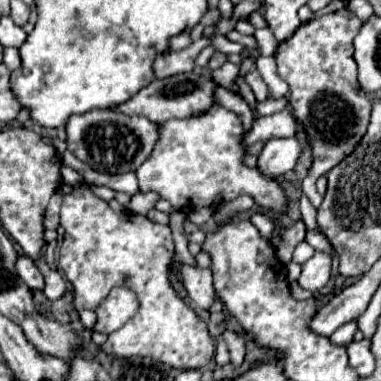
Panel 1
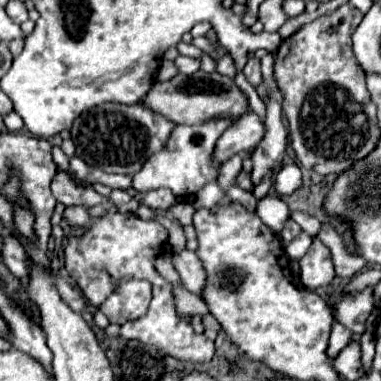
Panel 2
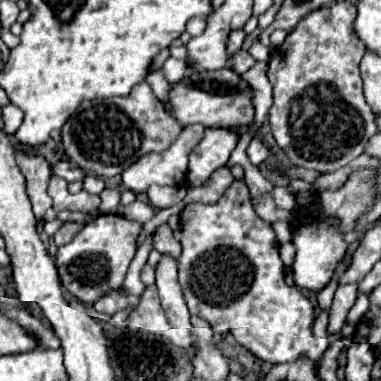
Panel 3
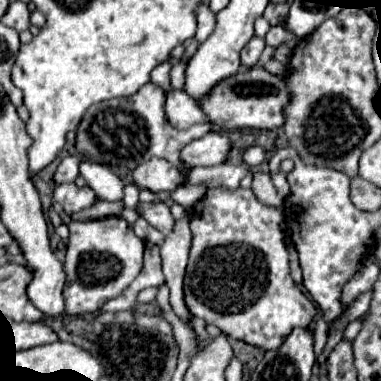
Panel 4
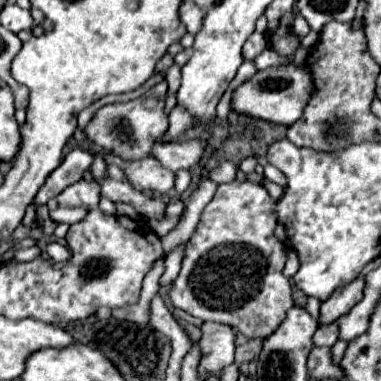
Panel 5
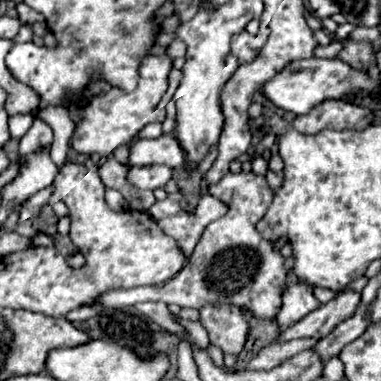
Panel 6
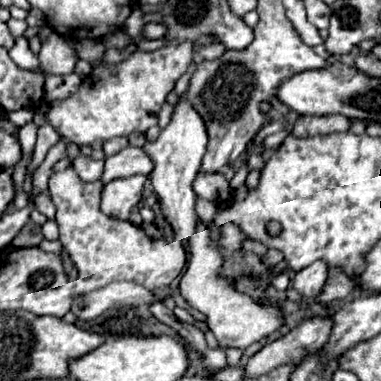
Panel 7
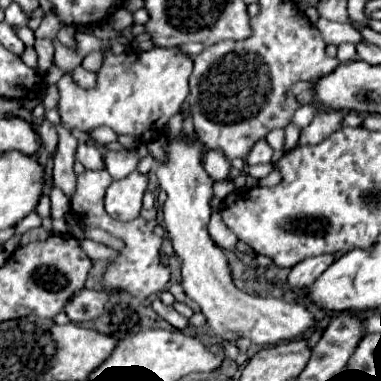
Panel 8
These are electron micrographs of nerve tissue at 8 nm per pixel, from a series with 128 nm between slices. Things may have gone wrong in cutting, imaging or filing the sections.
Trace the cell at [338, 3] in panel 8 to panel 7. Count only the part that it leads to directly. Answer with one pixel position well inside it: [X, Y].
[318, 13]

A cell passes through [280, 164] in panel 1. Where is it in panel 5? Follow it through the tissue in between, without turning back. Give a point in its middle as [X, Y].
[233, 274]

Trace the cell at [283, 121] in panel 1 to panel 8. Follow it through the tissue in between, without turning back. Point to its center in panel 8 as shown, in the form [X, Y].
[120, 164]

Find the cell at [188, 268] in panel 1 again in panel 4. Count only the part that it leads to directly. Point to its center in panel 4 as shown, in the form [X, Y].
[158, 213]

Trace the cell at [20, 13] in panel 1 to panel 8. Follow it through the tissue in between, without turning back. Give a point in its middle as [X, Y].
[6, 35]

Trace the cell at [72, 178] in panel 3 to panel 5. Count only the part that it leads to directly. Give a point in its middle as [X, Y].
[78, 162]

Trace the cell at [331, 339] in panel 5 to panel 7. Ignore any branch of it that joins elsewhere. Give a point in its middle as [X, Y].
[231, 375]

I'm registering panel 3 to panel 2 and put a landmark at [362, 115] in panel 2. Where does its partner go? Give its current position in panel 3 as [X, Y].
[353, 114]

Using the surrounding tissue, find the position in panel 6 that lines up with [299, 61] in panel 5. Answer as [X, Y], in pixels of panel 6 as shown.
[305, 56]

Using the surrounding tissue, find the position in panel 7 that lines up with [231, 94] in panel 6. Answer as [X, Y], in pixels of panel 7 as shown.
[218, 102]

